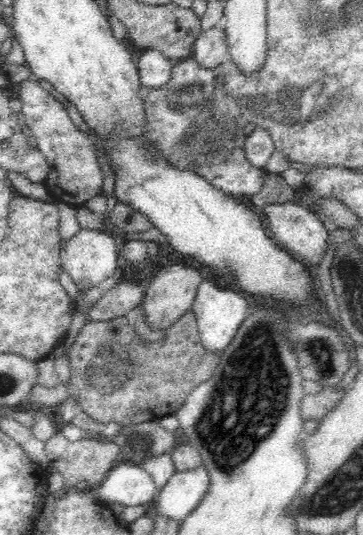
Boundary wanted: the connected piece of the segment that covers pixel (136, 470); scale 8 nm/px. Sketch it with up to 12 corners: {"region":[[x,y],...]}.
{"region":[[117,464],[97,489],[123,508],[153,502],[149,472]]}

